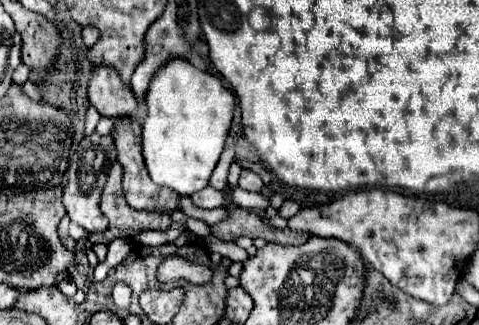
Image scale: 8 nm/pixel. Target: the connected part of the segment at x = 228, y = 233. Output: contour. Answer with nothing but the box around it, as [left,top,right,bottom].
[211,199,309,245]

